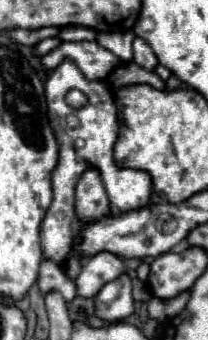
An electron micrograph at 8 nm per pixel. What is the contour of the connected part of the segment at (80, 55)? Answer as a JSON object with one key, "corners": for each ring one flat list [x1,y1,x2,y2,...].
{"corners":[[62,42,58,48,42,56,42,68,52,72,62,64,62,60,72,60,88,80,98,82,104,82,120,64,118,56,102,48,98,42]]}

